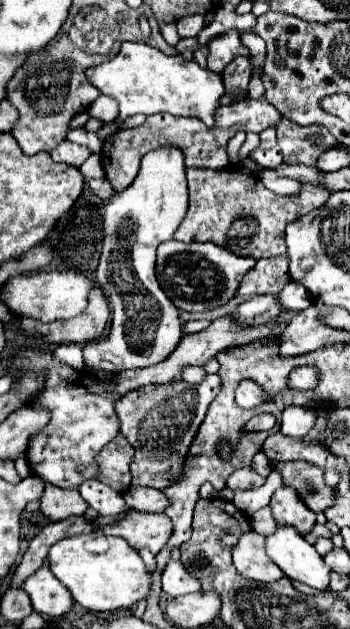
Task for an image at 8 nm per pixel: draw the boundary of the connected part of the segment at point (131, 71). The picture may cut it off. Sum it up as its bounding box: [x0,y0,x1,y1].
[87,47,225,127]

